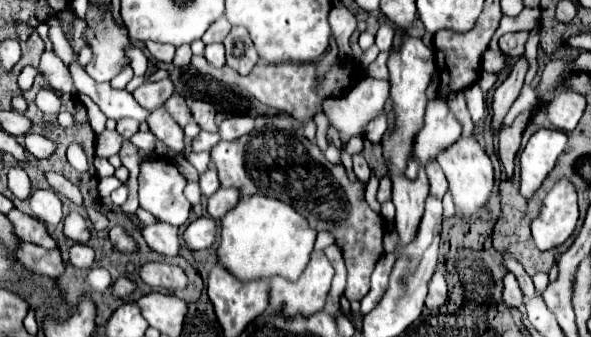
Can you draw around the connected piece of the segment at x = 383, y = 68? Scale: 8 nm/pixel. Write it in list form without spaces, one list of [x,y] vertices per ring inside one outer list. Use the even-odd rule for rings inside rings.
[[[381,52],[381,54],[377,56],[377,60],[375,60],[375,64],[371,64],[371,66],[367,68],[373,78],[387,78],[387,76],[389,76],[389,72],[387,72],[387,56],[389,56],[389,54]]]

